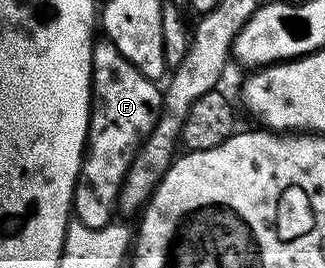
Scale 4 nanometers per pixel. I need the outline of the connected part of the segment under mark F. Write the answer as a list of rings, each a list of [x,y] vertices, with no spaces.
[[[97,41],[92,47],[92,111],[88,117],[88,141],[76,191],[72,193],[74,218],[90,229],[101,229],[113,221],[126,172],[160,115],[162,90],[146,77],[113,42]]]

